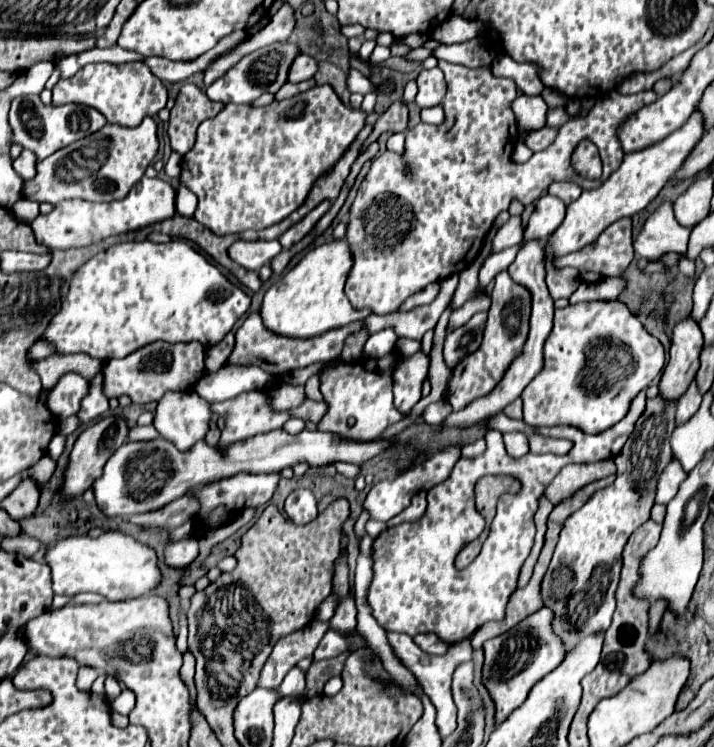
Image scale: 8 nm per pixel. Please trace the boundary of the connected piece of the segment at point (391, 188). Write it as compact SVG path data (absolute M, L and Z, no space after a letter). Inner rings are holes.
M438 61L438 67L444 71L448 91L442 101L444 123L428 125L418 123L406 133L404 153L386 151L372 161L368 175L364 177L358 195L350 207L350 219L346 229L346 241L350 241L354 265L348 273L344 293L350 299L354 309L370 309L372 313L386 315L398 311L398 307L414 293L422 291L434 281L444 281L452 273L466 269L482 251L486 233L492 229L496 215L510 207L512 199L518 199L524 205L534 203L554 181L574 181L582 189L600 187L622 163L624 153L616 137L618 125L640 107L656 101L656 91L648 89L636 95L620 95L610 91L596 101L586 119L568 121L560 127L554 143L530 157L526 163L514 163L512 151L516 141L516 121L512 113L512 101L516 97L516 85L512 79L492 75L490 65L486 67L464 67L448 61ZM582 139L592 139L600 151L604 173L598 181L582 179L570 165L570 153Z

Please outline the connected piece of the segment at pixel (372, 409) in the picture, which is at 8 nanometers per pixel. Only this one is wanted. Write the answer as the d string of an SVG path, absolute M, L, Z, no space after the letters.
M388 355L382 359L364 359L354 365L340 365L326 369L320 377L320 391L324 401L328 401L328 411L318 423L320 431L338 431L346 437L354 439L376 439L390 425L404 421L408 415L400 413L394 407L392 397L392 369L396 355Z

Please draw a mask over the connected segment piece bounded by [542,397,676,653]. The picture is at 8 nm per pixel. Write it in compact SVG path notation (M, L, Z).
M660 397L648 399L646 401L646 411L638 419L636 431L630 435L630 441L626 441L622 453L618 453L618 473L616 481L610 487L604 487L596 491L590 501L572 513L562 531L560 531L560 541L556 545L552 563L548 567L548 573L544 575L542 581L542 599L544 607L550 607L554 613L552 619L552 629L554 633L564 641L566 653L570 653L576 643L584 637L590 637L594 633L604 633L610 627L610 619L616 607L616 587L620 579L620 567L622 567L622 549L628 541L628 537L644 523L650 519L650 509L654 505L656 497L656 483L666 465L672 459L672 449L670 449L670 435L674 431L674 413L676 413L676 403L664 401Z

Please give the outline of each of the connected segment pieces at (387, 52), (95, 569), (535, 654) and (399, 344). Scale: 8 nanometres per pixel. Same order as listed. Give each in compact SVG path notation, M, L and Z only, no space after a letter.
M377 45L370 56L370 62L374 65L384 63L391 56L391 49L389 47Z
M104 531L100 537L92 539L88 535L76 535L68 539L56 541L48 553L46 553L46 563L52 569L52 581L54 581L54 593L56 595L68 595L74 597L78 593L100 593L108 601L126 601L126 599L136 599L152 593L164 579L160 565L158 565L158 555L150 545L140 543L138 539L122 533L122 531Z
M540 609L534 615L520 621L508 633L488 639L484 643L482 683L488 689L490 699L494 701L496 725L500 725L514 709L518 709L526 701L530 689L542 677L554 671L562 663L562 659L564 659L562 641L558 641L558 637L554 637L550 629L550 609Z
M398 338L395 343L395 349L405 357L413 355L414 353L420 351L421 345L420 341L408 339L408 338Z

